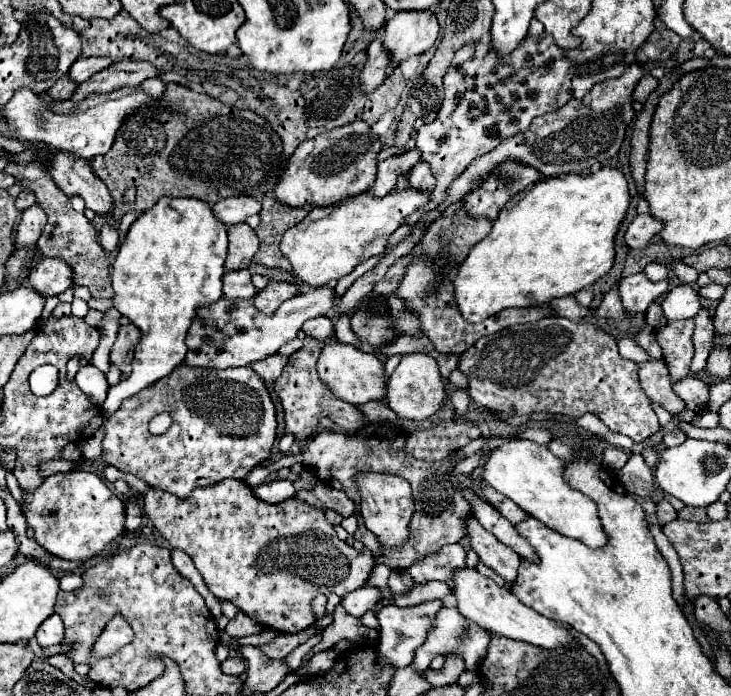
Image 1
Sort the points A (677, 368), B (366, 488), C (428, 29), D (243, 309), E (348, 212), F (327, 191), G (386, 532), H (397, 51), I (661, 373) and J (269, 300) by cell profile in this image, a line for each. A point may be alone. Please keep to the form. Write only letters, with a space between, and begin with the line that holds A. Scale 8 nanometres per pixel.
A
B G
C H
D
E
F
I
J

